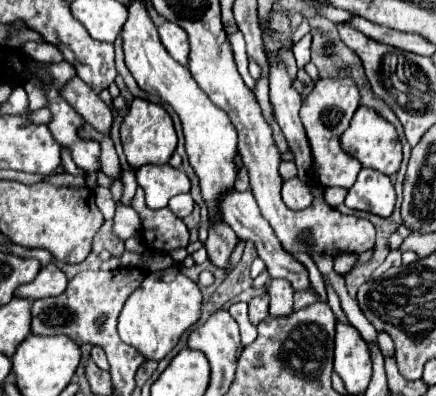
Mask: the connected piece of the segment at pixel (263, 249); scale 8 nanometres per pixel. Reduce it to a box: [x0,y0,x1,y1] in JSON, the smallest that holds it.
[220,190,310,290]

